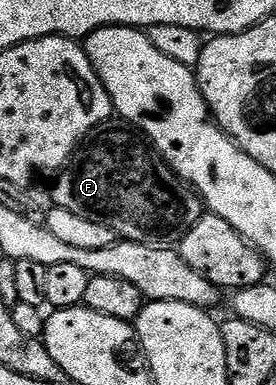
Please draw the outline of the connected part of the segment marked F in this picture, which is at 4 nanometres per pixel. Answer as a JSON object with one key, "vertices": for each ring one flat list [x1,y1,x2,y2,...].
{"vertices":[[121,119,105,121,83,137,81,145,56,178,58,182,49,186,50,198,55,209,72,211,72,215,104,223,123,241,174,247,204,216,202,198,161,157,152,155,149,140,139,130,130,122]]}

